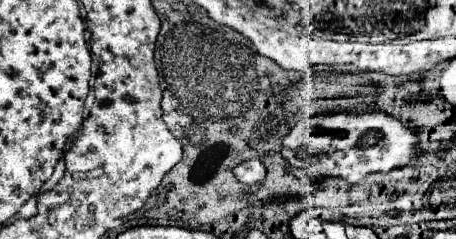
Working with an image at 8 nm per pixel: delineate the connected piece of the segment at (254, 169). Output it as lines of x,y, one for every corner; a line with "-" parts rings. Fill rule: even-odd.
248,160
234,168
234,176
244,184
260,184
266,178
266,168
260,160

